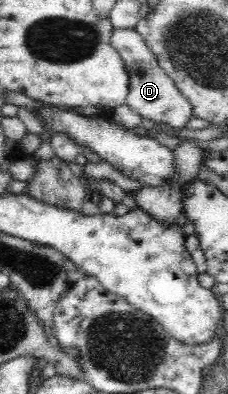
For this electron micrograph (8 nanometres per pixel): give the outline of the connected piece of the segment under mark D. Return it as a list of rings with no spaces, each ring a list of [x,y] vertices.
[[[111,28],[109,43],[119,54],[123,68],[127,72],[127,78],[129,78],[126,105],[130,106],[133,112],[155,121],[156,124],[167,123],[175,128],[185,128],[185,123],[193,118],[191,104],[177,90],[175,83],[165,74],[165,71],[160,69],[155,54],[145,43],[145,38],[135,28]]]

